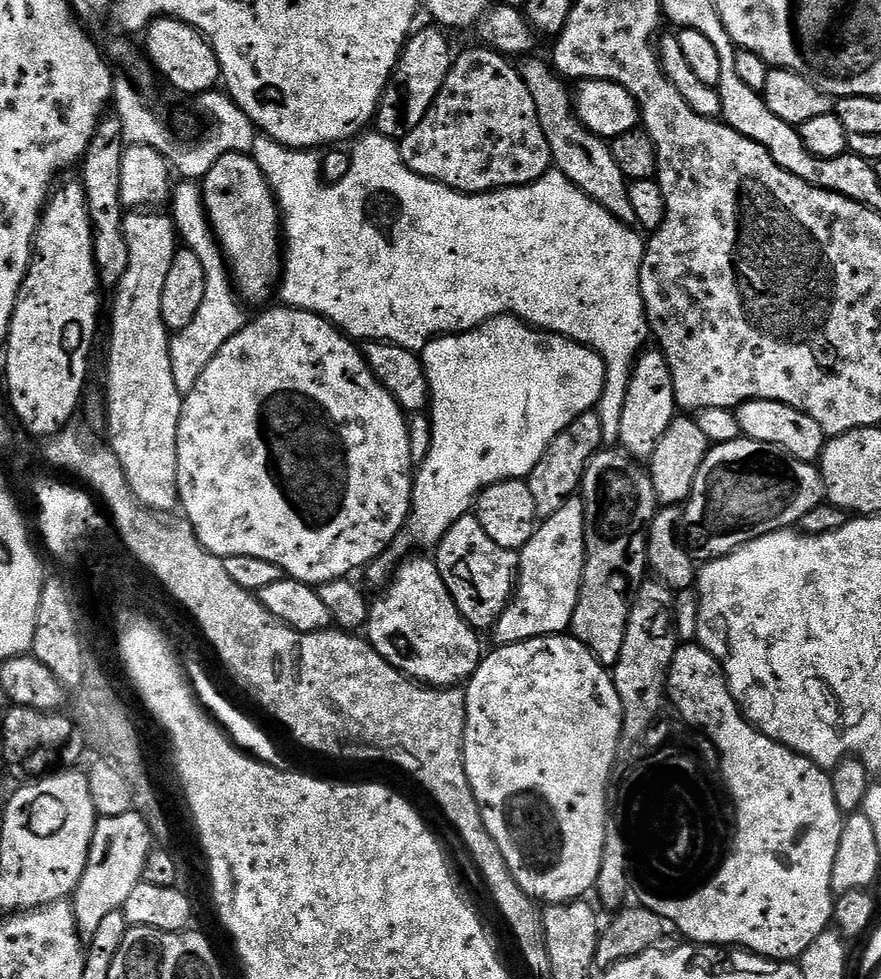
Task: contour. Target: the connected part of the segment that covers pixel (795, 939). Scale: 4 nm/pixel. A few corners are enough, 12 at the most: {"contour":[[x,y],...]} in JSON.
{"contour":[[699,644],[668,673],[742,810],[693,945],[799,961],[832,924],[831,775],[757,732]]}

